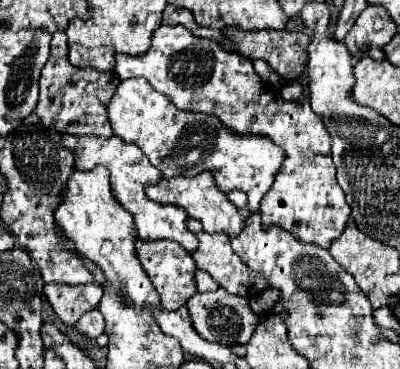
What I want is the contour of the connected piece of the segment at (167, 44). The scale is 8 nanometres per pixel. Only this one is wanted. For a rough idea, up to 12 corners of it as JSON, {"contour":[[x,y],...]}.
{"contour":[[161,25],[117,55],[179,109],[285,151],[263,227],[329,249],[351,209],[307,97],[251,59]]}

